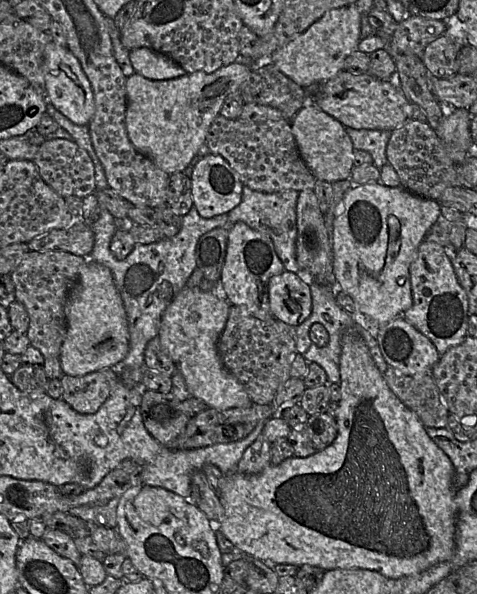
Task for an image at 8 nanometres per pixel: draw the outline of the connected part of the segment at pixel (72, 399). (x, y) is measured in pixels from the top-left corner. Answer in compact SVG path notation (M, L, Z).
M106 368L83 376L63 375L62 399L77 413L94 414L107 400L116 383L115 368Z

